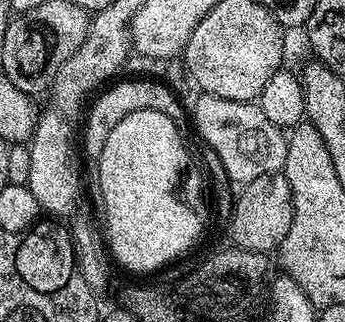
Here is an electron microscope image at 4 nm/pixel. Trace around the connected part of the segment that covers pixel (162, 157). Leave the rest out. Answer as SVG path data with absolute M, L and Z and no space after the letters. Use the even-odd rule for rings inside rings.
M132 111L112 130L112 135L108 135L108 140L104 143L104 151L96 158L98 165L98 189L102 192L102 205L106 208L106 233L110 236L110 249L114 252L114 257L126 269L131 269L134 273L154 273L157 274L167 268L171 263L177 262L181 253L186 253L198 241L198 236L202 233L202 228L206 225L206 201L202 198L202 177L194 170L194 165L190 162L190 153L186 150L186 145L182 142L183 130L168 115L160 115L160 111Z

